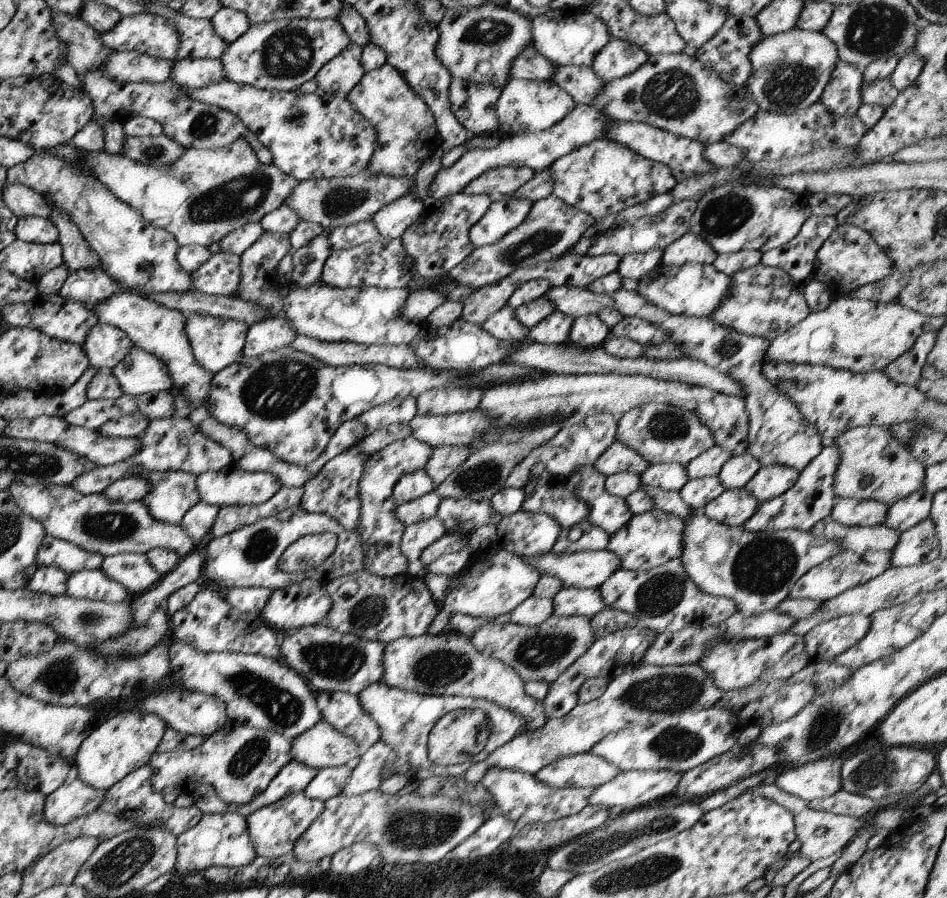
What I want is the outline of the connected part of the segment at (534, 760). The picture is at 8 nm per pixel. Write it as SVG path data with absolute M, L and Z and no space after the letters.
M684 664L684 665L667 665L667 666L643 666L639 665L633 667L632 670L625 671L615 678L609 680L608 684L606 685L606 690L599 696L599 699L587 702L587 703L579 703L577 704L570 712L567 712L561 718L553 718L547 719L545 724L543 724L542 728L539 728L537 731L523 731L517 737L514 737L509 742L504 743L501 747L498 747L496 750L493 750L484 760L481 760L479 763L473 764L467 768L467 771L463 776L459 776L458 778L462 778L462 780L469 785L475 786L475 784L480 784L483 776L487 773L487 770L490 769L506 769L506 770L513 770L518 771L521 773L526 773L527 775L534 776L537 772L540 772L545 766L548 766L551 762L560 760L561 758L566 758L578 753L587 753L591 746L594 746L601 738L604 738L608 733L619 732L619 730L623 730L627 727L633 726L636 722L643 722L649 716L653 718L655 714L657 716L665 716L665 715L675 715L681 714L683 711L699 711L703 709L707 709L708 707L713 707L713 704L721 698L721 694L723 694L723 690L719 690L719 688L715 688L713 686L713 682L710 680L709 674L703 670L703 666L697 666L694 664Z

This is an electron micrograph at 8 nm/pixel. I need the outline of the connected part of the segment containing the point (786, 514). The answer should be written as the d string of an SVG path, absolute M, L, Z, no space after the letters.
M834 446L822 448L821 453L805 466L803 471L798 472L796 482L784 494L772 500L759 503L753 515L741 525L745 531L781 531L782 529L796 529L808 532L819 520L830 517L831 510L837 499L834 494L834 473L837 464L840 462L839 450Z

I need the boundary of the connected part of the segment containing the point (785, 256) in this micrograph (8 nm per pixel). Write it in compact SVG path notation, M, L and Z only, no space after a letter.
M810 215L790 242L761 253L759 263L780 269L793 281L803 281L812 273L816 251L835 228L833 217Z

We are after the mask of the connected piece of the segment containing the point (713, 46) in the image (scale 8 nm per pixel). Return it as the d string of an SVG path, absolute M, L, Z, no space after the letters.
M727 15L726 22L719 31L703 47L697 49L693 56L699 60L701 66L709 66L723 82L744 86L747 78L751 75L751 64L749 63L749 52L762 40L761 32L754 18L744 15Z

